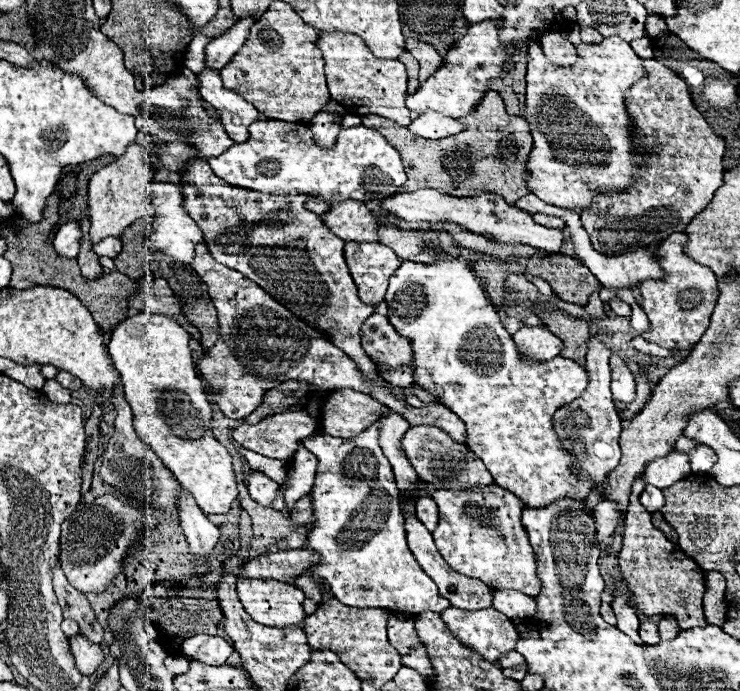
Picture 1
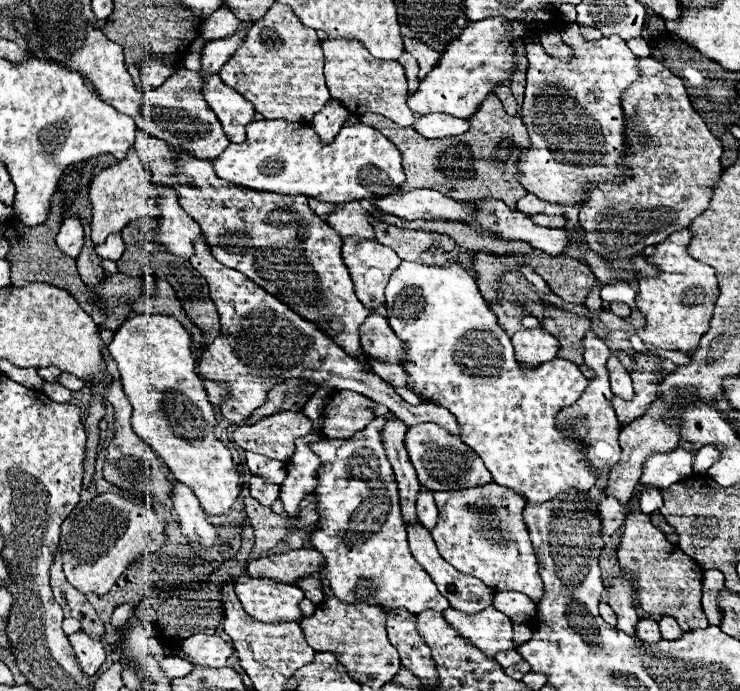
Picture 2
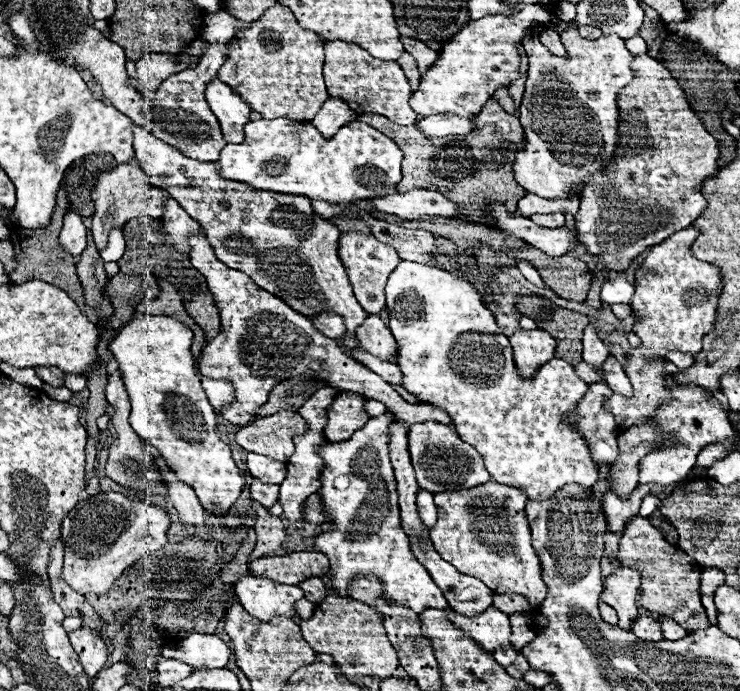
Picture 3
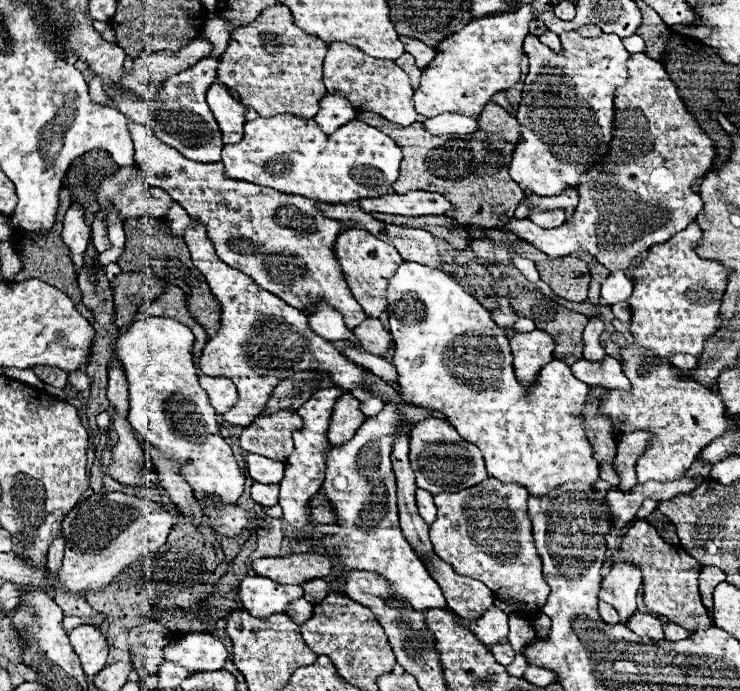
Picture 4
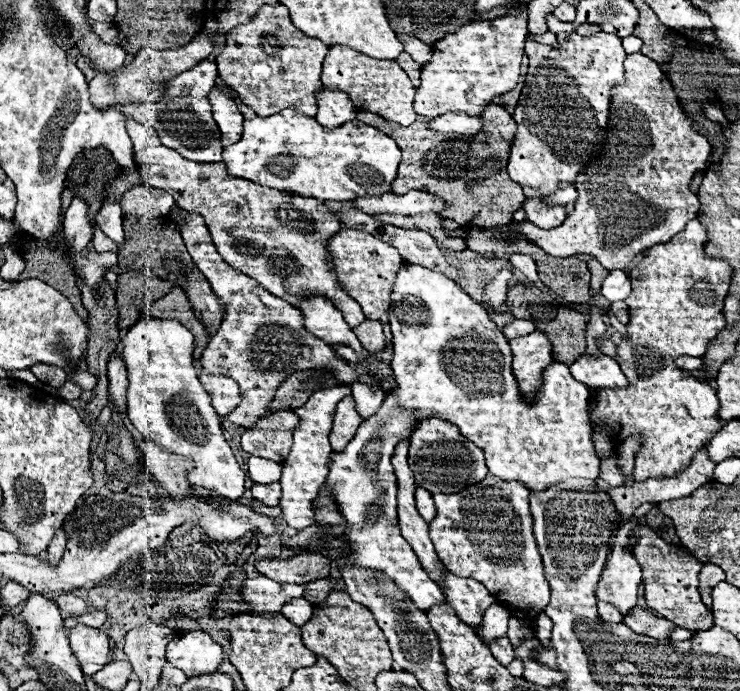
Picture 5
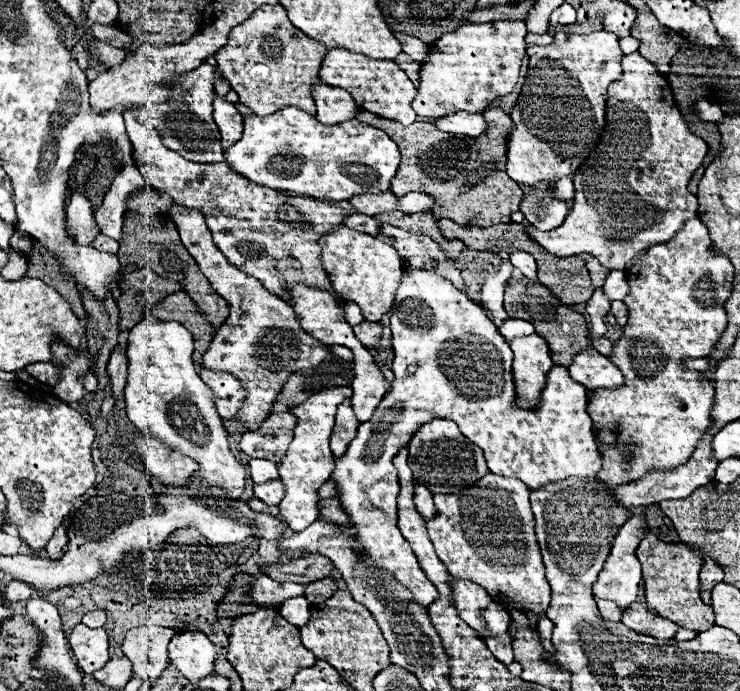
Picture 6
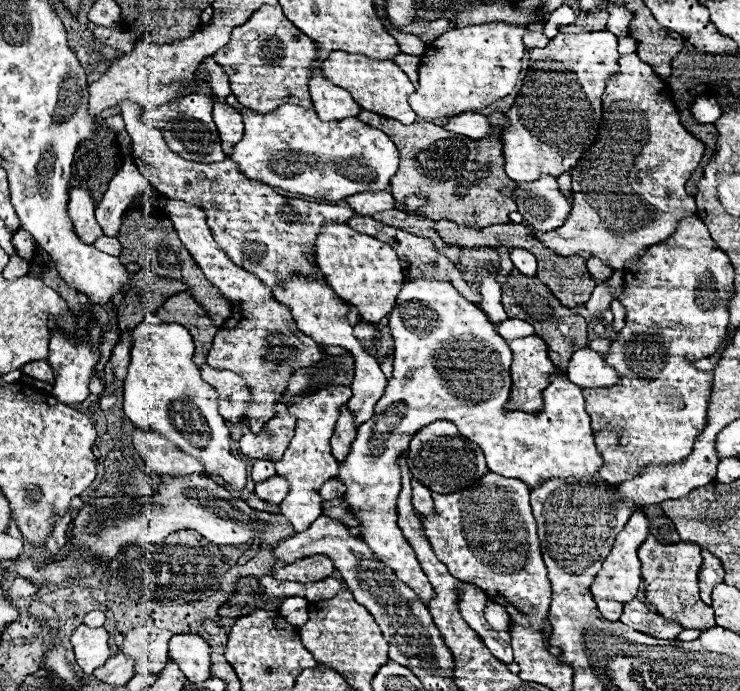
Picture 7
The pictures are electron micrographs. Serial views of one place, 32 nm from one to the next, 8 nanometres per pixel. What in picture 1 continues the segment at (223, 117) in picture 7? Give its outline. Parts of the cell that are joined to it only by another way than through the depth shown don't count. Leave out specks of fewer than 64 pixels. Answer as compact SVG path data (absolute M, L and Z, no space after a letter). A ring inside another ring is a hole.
M204 70L202 74L198 74L198 78L200 94L218 110L226 134L234 142L244 142L248 138L248 124L252 124L252 120L258 120L256 108L236 92L224 88L218 72Z

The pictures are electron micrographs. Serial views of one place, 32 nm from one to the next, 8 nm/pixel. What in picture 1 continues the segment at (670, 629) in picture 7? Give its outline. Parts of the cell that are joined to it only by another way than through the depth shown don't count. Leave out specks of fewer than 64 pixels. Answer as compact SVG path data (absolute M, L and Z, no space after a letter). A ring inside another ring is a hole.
M640 622L638 634L640 634L640 638L642 638L644 644L658 644L660 642L658 624L654 624L654 622Z

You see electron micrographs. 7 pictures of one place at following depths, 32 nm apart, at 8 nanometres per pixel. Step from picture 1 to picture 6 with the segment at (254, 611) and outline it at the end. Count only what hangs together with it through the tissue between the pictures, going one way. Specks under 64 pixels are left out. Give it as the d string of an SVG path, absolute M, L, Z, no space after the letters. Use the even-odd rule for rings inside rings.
M260 576L250 588L250 596L260 606L280 606L288 598L304 596L304 584L276 582L268 576Z

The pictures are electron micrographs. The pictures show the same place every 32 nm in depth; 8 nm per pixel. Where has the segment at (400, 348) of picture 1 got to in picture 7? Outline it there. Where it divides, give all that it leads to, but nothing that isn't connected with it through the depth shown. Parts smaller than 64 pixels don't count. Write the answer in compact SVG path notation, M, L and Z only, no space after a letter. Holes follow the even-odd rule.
M368 322L354 326L354 334L356 334L356 338L358 338L358 340L364 340L364 342L372 340L376 332L378 332L378 330L376 330L376 326L374 326L374 324L368 324Z

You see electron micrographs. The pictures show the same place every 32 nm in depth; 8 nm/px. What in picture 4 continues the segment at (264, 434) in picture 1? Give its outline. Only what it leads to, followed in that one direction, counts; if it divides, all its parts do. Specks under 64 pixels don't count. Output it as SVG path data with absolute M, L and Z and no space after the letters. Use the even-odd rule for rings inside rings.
M288 410L260 416L252 426L244 428L240 434L240 446L250 454L284 462L292 454L292 434L300 430L300 426L300 416Z

